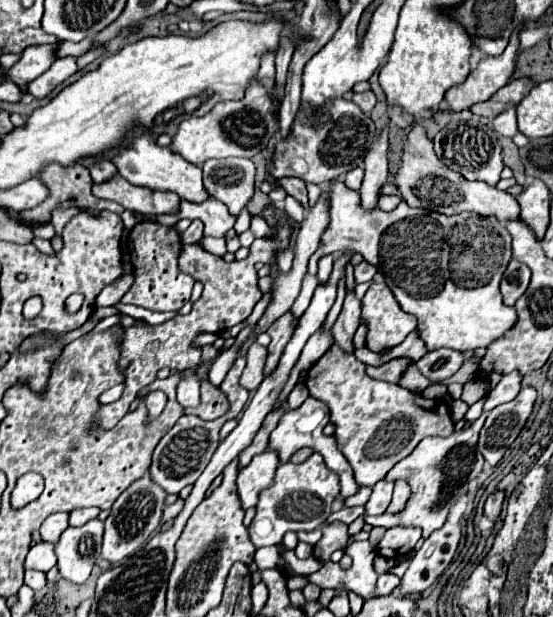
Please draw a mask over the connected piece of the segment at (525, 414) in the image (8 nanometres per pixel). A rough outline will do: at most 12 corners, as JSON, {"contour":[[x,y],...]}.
{"contour":[[523,387],[491,409],[477,443],[495,467],[533,411],[537,391]]}

